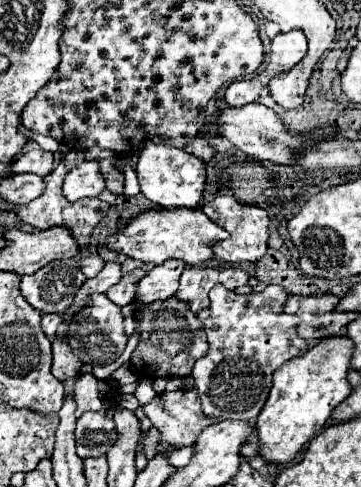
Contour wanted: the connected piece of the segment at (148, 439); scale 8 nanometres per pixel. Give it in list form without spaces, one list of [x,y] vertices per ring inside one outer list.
[[[150,427],[150,431],[140,433],[140,441],[138,441],[138,449],[146,451],[146,459],[152,459],[156,445],[160,445],[160,435],[156,433],[154,427]]]

